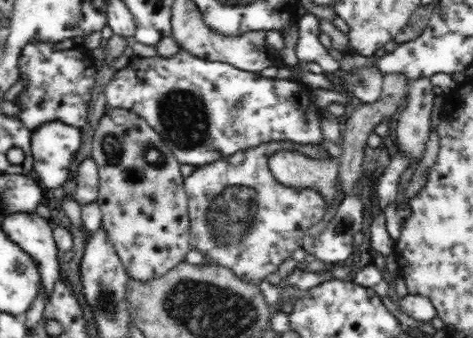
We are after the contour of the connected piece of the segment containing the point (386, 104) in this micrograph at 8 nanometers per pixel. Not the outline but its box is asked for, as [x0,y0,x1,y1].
[338,75,408,196]

